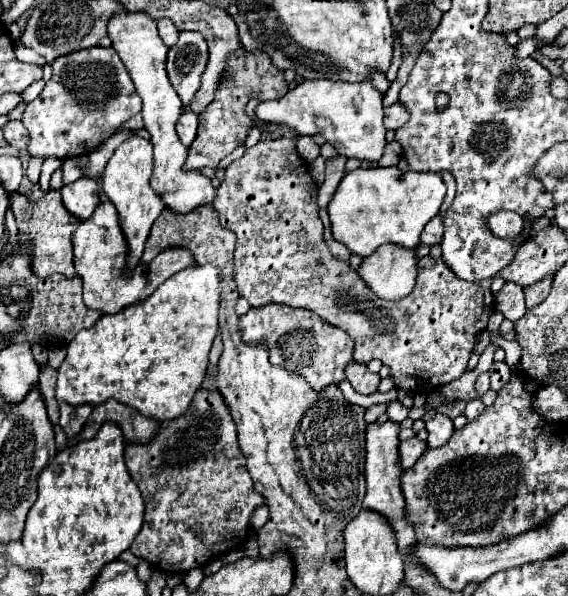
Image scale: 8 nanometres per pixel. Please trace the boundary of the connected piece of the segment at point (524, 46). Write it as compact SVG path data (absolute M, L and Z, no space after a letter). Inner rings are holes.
M529 38L529 40L521 40L521 42L515 46L515 52L517 52L517 56L521 58L521 56L531 56L537 48L539 48L539 44L537 44L533 38Z

